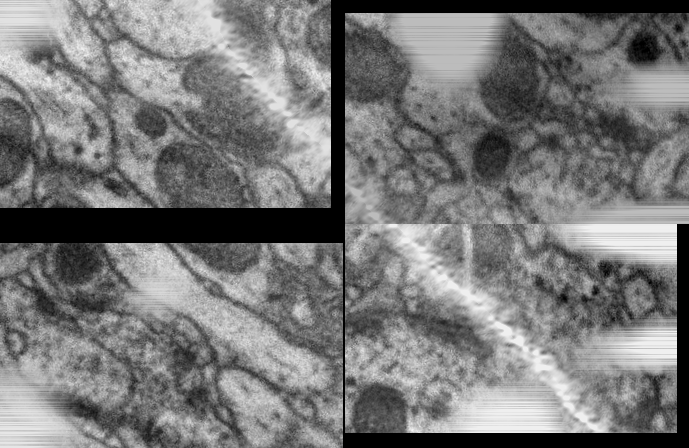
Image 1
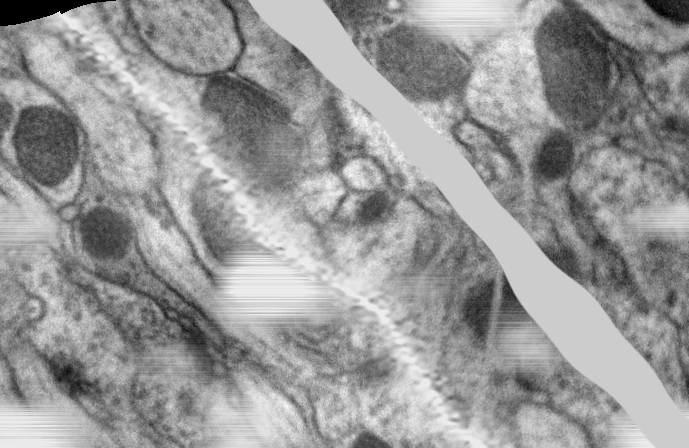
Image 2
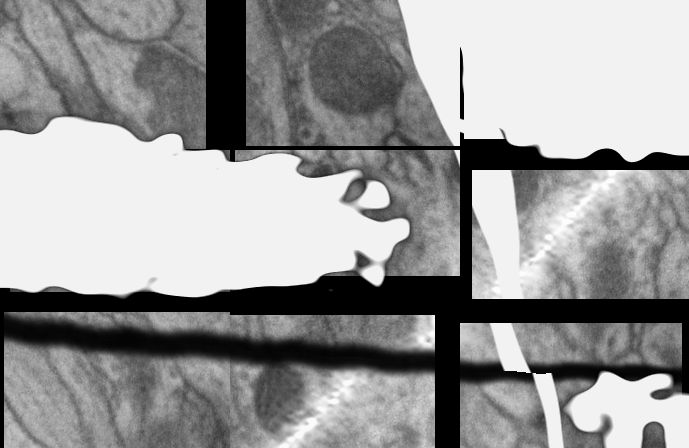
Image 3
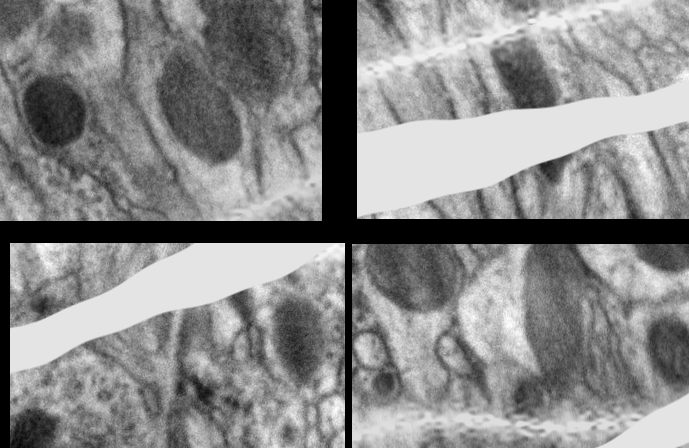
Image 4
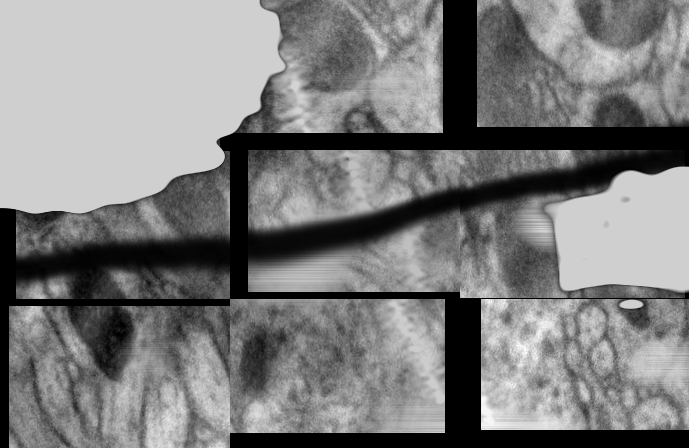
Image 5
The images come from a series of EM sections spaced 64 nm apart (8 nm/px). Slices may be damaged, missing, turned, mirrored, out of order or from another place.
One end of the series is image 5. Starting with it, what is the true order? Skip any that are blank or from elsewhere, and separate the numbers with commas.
5, 4, 3, 2, 1

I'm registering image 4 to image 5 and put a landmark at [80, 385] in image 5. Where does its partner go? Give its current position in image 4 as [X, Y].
[522, 190]

